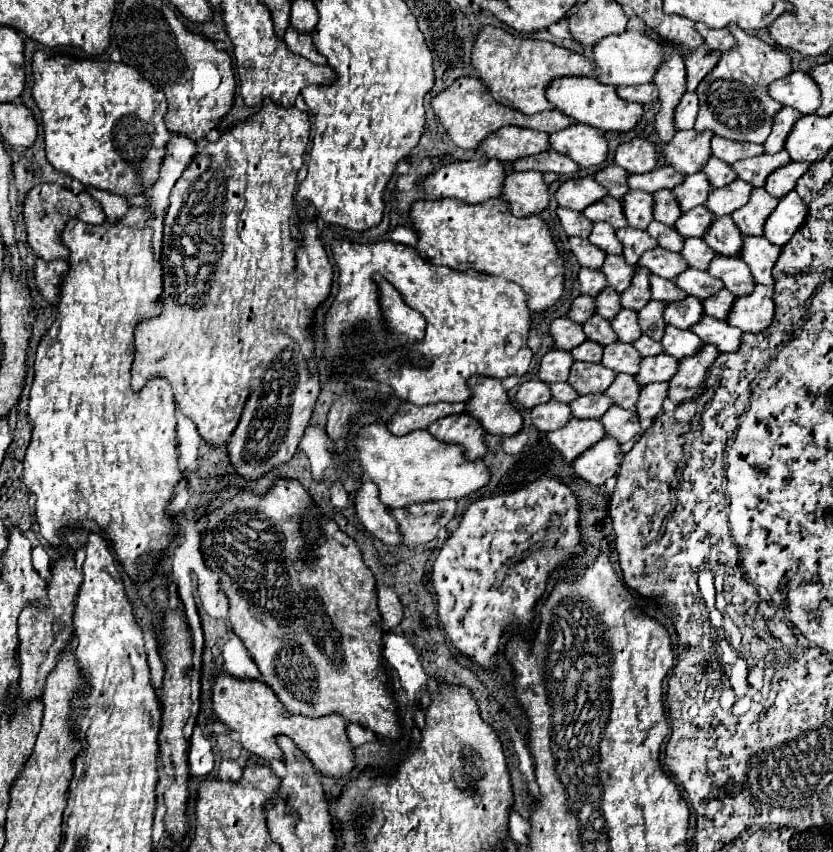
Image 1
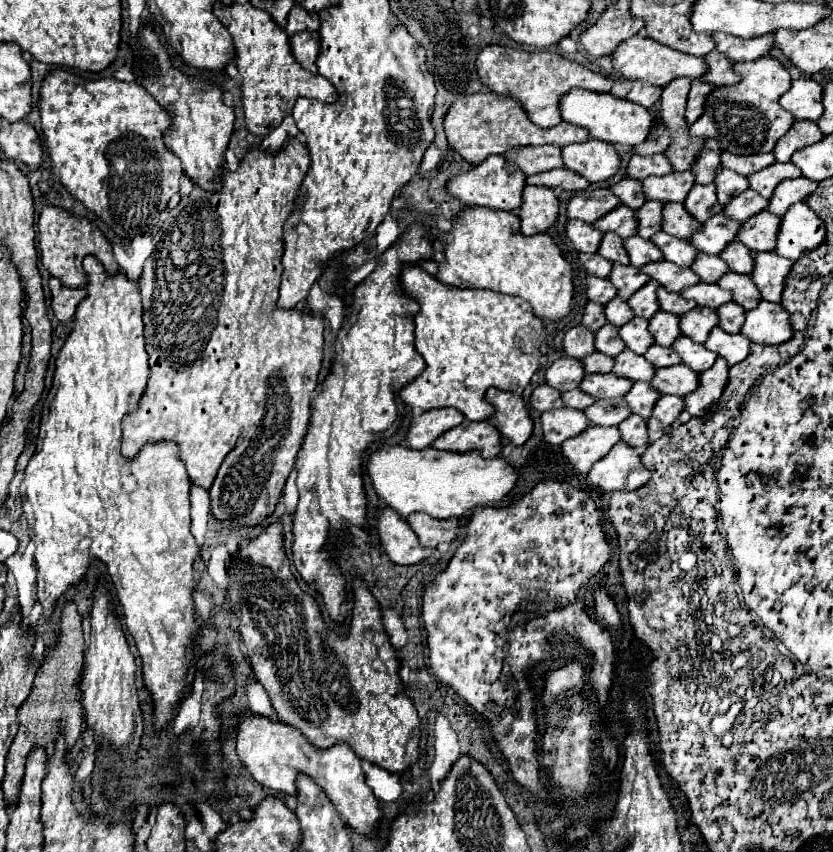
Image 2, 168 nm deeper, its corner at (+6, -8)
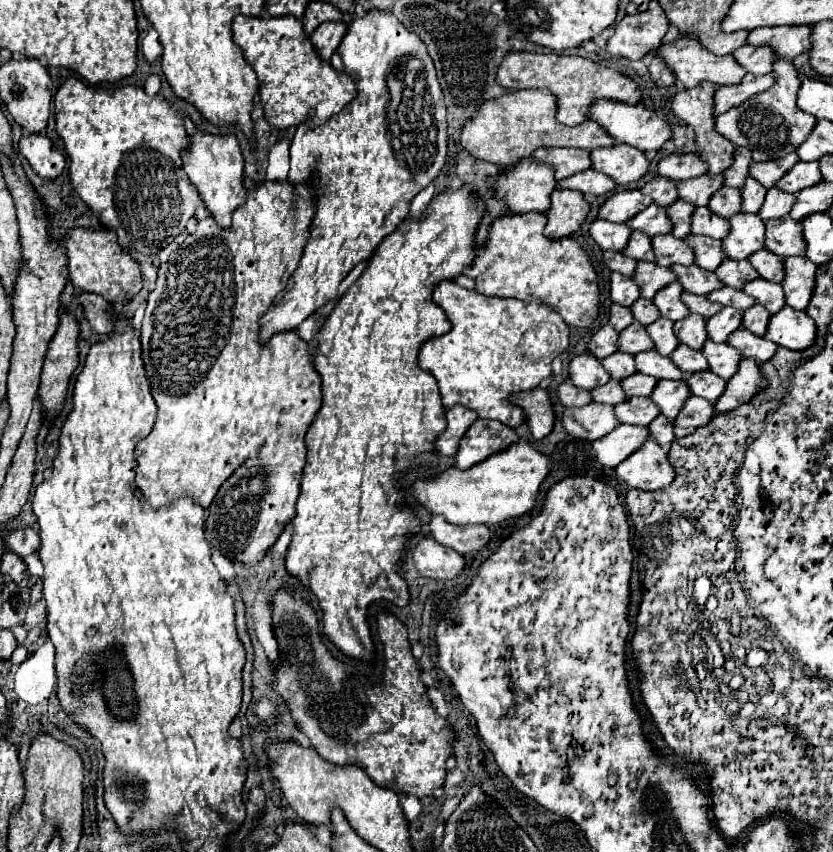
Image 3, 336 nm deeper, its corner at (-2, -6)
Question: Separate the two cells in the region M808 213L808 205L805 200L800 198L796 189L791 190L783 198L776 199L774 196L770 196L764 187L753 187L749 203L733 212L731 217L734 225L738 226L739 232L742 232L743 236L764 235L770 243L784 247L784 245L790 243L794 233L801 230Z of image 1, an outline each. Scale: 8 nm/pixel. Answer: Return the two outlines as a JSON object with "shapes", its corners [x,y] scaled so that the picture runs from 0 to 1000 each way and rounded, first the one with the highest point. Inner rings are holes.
{"shapes":[[[[904,219],[900,236],[878,252],[892,277],[916,277],[917,263],[934,242],[935,234],[924,230],[917,219]]],[[[956,222],[935,234],[934,242],[917,263],[917,278],[924,285],[941,290],[948,285],[953,273],[962,270],[970,255],[970,241],[960,232]]]]}

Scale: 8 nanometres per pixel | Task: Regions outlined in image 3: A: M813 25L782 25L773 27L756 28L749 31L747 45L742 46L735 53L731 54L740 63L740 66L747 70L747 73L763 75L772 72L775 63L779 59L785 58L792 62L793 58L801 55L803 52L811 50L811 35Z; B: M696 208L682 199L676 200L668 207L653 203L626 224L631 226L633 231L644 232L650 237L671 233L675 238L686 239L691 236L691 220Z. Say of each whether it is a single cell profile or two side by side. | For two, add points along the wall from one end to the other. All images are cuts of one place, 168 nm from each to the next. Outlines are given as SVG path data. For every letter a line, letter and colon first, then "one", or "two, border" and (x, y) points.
A: two, border (747, 45), (768, 45), (779, 58)
B: two, border (667, 207), (667, 215), (672, 225), (671, 233)

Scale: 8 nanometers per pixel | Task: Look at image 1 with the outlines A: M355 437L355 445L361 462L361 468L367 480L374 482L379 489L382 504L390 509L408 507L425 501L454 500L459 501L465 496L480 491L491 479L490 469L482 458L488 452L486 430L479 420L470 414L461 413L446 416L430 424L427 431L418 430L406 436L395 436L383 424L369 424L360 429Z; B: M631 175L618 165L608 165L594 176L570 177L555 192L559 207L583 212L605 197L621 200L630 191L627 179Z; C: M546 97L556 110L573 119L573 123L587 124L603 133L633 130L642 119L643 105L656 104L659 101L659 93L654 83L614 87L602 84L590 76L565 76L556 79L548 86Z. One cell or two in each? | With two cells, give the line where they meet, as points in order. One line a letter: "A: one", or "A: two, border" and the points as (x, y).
A: two, border (427, 431), (441, 441), (458, 443), (464, 449), (464, 455), (468, 459), (481, 459)
B: two, border (592, 177), (606, 189), (609, 196)
C: two, border (616, 87), (615, 91), (623, 99), (643, 104)

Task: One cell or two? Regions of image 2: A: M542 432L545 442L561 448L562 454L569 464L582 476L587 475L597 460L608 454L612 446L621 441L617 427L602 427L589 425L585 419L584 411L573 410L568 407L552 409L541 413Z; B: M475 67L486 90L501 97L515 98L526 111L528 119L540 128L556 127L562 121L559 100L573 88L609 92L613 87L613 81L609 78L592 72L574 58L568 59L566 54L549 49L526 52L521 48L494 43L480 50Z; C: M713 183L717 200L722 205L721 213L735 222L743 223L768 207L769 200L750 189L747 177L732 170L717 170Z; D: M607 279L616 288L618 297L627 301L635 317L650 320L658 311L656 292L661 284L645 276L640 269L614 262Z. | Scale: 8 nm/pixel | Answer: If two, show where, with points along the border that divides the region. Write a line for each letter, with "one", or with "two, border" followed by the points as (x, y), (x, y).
A: two, border (588, 424), (578, 433), (566, 438), (558, 446)
B: one
C: two, border (749, 187), (734, 195), (722, 207)
D: two, border (651, 279), (648, 279), (626, 300)

